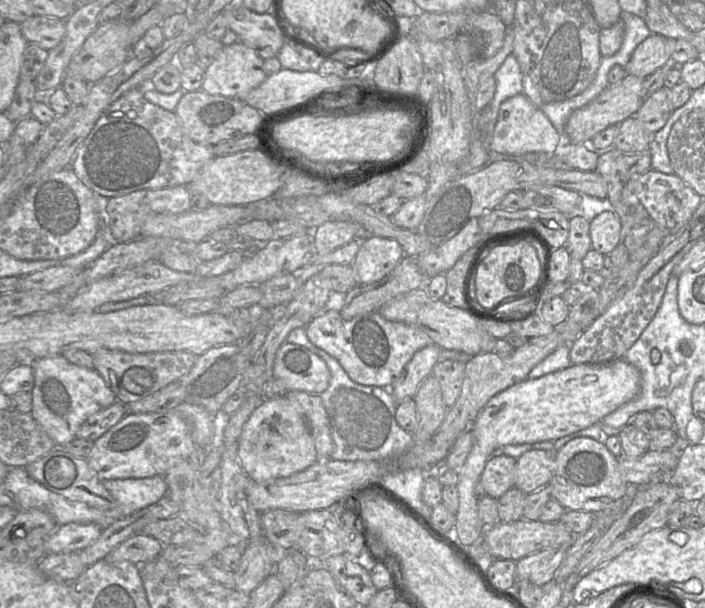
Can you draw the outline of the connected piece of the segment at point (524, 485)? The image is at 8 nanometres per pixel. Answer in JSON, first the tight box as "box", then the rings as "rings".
{"box":[515,450,556,494],"rings":[[[529,450],[516,459],[515,487],[530,494],[548,485],[556,469],[555,453]]]}

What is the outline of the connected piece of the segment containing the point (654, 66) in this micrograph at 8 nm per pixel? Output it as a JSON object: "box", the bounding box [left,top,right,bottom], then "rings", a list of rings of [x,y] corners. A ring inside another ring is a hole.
{"box":[624,34,670,79],"rings":[[[650,34],[632,53],[624,67],[626,74],[645,79],[670,61],[666,37]]]}

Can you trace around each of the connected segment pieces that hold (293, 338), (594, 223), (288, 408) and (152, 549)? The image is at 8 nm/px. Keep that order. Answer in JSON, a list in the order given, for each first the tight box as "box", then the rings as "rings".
[{"box":[286,327,413,462],"rings":[[[305,327],[293,329],[286,342],[309,349],[324,360],[330,371],[329,385],[319,395],[327,412],[334,442],[330,456],[332,460],[397,462],[413,446],[412,433],[405,431],[396,421],[397,402],[389,388],[367,386],[353,381],[337,359],[309,340]]]},{"box":[590,211,621,255],"rings":[[[605,211],[590,222],[591,248],[609,255],[621,243],[621,221],[614,211]]]},{"box":[238,396,317,482],"rings":[[[286,396],[262,401],[242,428],[238,459],[255,482],[288,477],[312,466],[317,461],[317,452],[300,405]]]},{"box":[105,533,162,566],"rings":[[[139,533],[126,539],[105,559],[111,563],[129,561],[141,566],[156,559],[162,550],[162,543],[156,538]]]}]

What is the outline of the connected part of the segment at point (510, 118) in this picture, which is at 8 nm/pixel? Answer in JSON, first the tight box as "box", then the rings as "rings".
{"box":[489,93,561,156],"rings":[[[520,93],[508,98],[500,105],[489,151],[503,156],[523,156],[528,153],[553,154],[560,140],[561,136],[543,110],[534,106],[523,93]]]}

